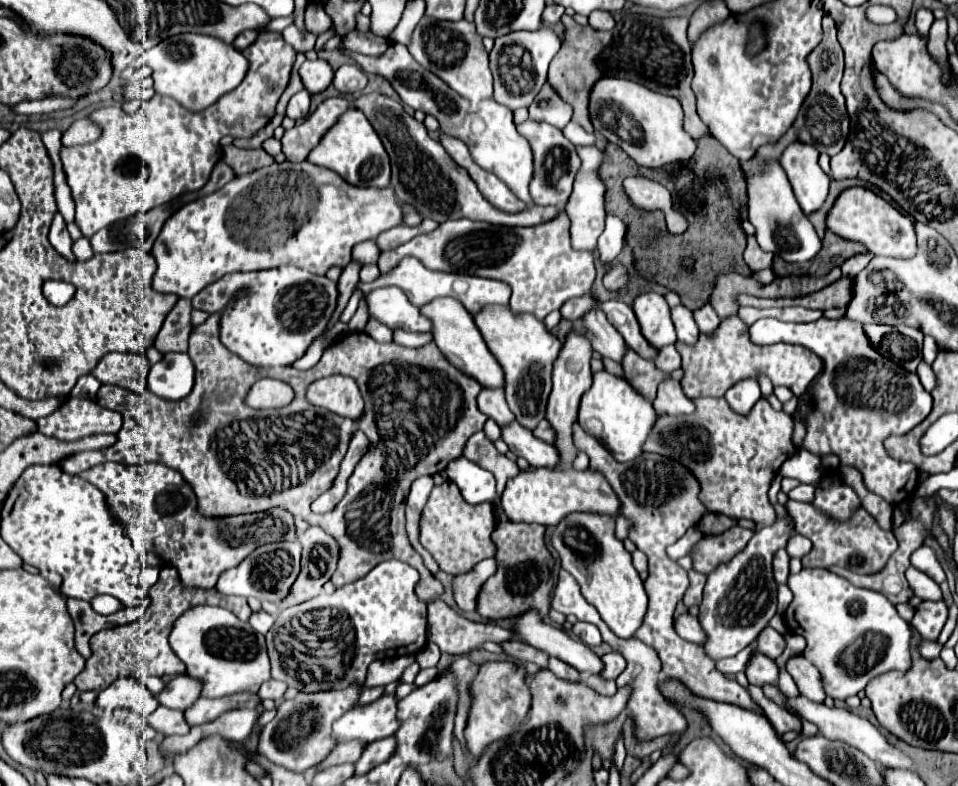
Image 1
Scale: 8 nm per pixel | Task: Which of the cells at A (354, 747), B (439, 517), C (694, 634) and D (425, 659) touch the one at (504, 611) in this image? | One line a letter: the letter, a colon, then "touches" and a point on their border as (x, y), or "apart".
A: apart
B: touches (492, 540)
C: apart
D: apart

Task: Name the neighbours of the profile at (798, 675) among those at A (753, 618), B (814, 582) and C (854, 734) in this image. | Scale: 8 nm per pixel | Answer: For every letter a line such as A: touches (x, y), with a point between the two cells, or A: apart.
A: apart
B: touches (818, 673)
C: touches (811, 700)

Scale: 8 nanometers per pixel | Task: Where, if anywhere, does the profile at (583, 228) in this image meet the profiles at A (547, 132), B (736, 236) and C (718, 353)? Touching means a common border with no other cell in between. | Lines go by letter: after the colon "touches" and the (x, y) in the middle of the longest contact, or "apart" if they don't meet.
A: touches (574, 176)
B: touches (602, 182)
C: apart

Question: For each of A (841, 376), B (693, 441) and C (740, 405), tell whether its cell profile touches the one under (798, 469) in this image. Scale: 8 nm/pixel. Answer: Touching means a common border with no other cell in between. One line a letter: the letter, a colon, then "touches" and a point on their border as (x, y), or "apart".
A: touches (813, 453)
B: touches (786, 460)
C: apart

